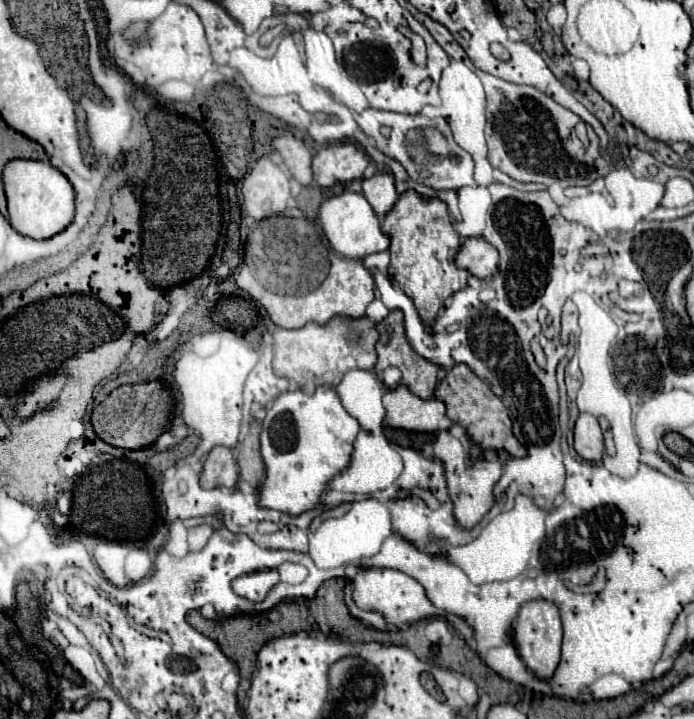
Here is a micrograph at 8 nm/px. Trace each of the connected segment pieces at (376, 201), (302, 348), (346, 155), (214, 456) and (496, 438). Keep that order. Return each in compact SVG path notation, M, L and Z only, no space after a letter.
M375 173L373 177L363 179L363 193L379 217L391 211L391 207L399 197L395 191L395 179L391 173Z
M333 317L329 323L307 323L299 329L277 327L273 331L273 371L281 377L293 379L305 391L313 391L317 385L335 387L343 375L351 369L373 369L375 367L375 343L379 341L379 331L375 331L375 321L369 317Z
M333 143L313 157L313 179L319 187L331 187L337 181L363 179L369 157L353 143Z
M215 447L207 455L203 463L203 473L201 473L201 487L203 489L213 489L213 487L235 487L239 479L239 469L233 457L233 449L229 447Z
M459 363L453 369L449 369L445 379L437 385L435 397L447 405L447 417L451 421L463 425L475 443L483 445L485 449L505 449L511 457L527 455L525 447L521 447L511 433L511 419L509 419L509 413L507 413L503 401L467 365Z

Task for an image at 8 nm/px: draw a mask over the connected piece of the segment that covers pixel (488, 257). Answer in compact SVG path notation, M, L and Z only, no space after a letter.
M481 237L465 239L455 263L467 269L477 279L489 279L499 265L499 253Z

